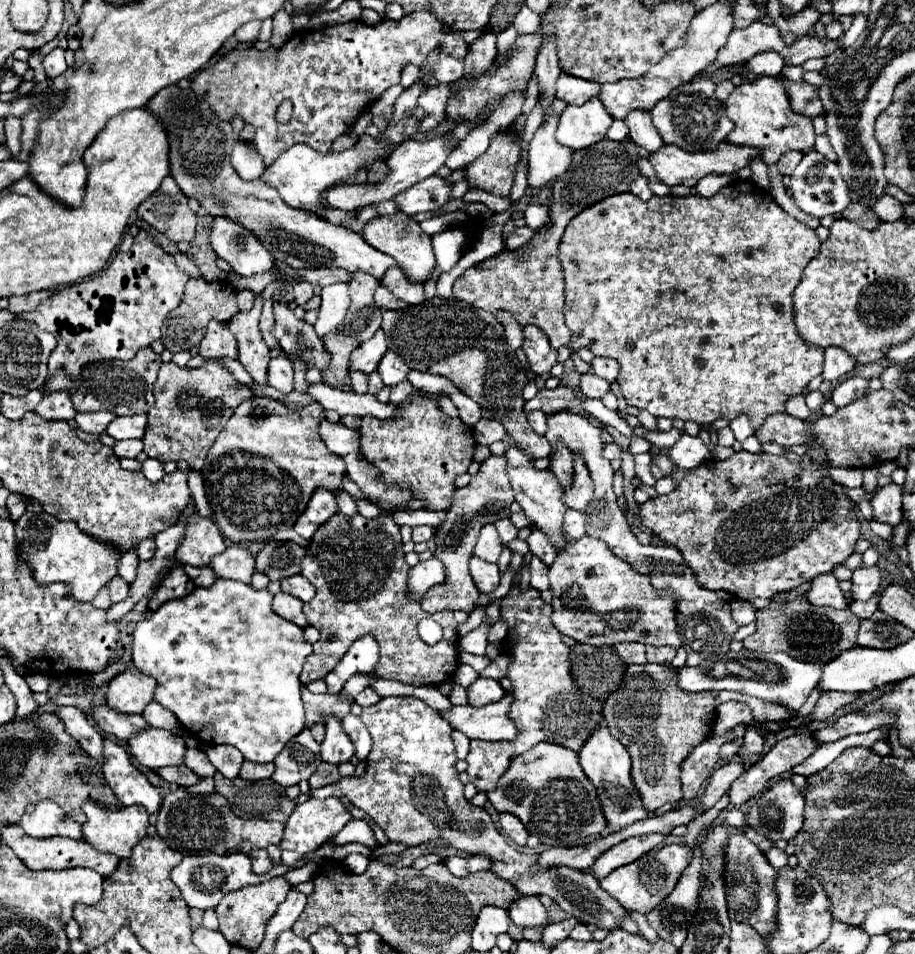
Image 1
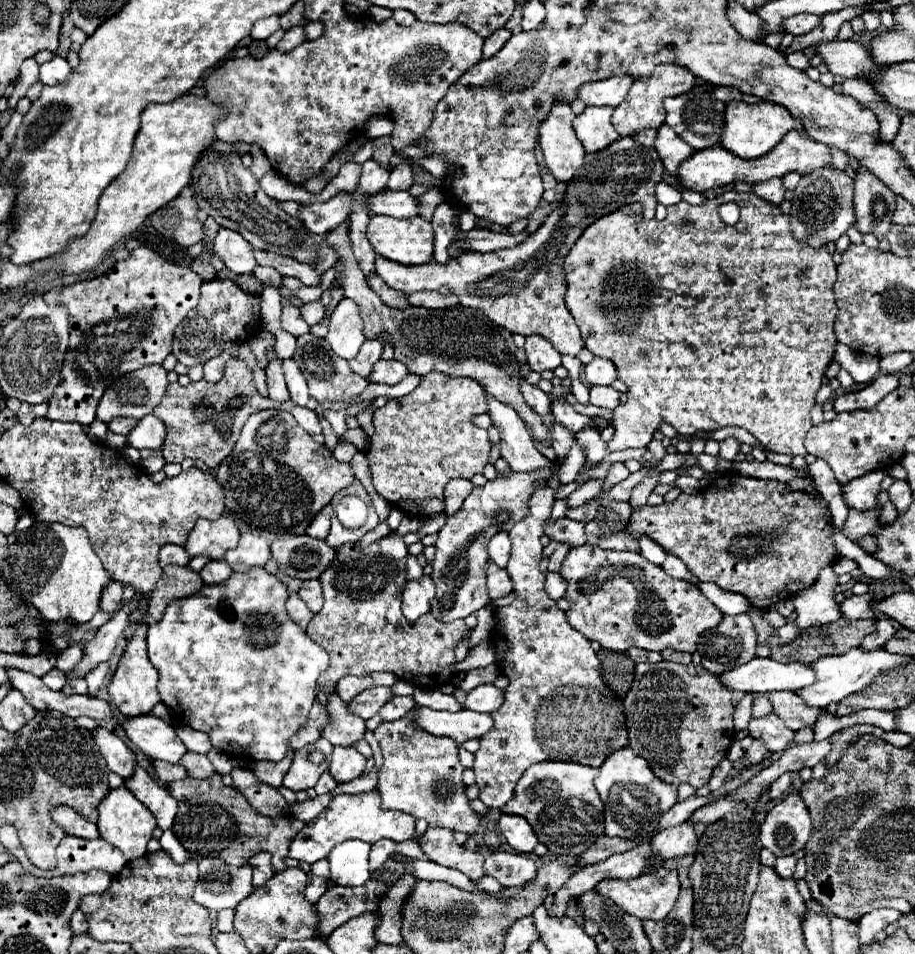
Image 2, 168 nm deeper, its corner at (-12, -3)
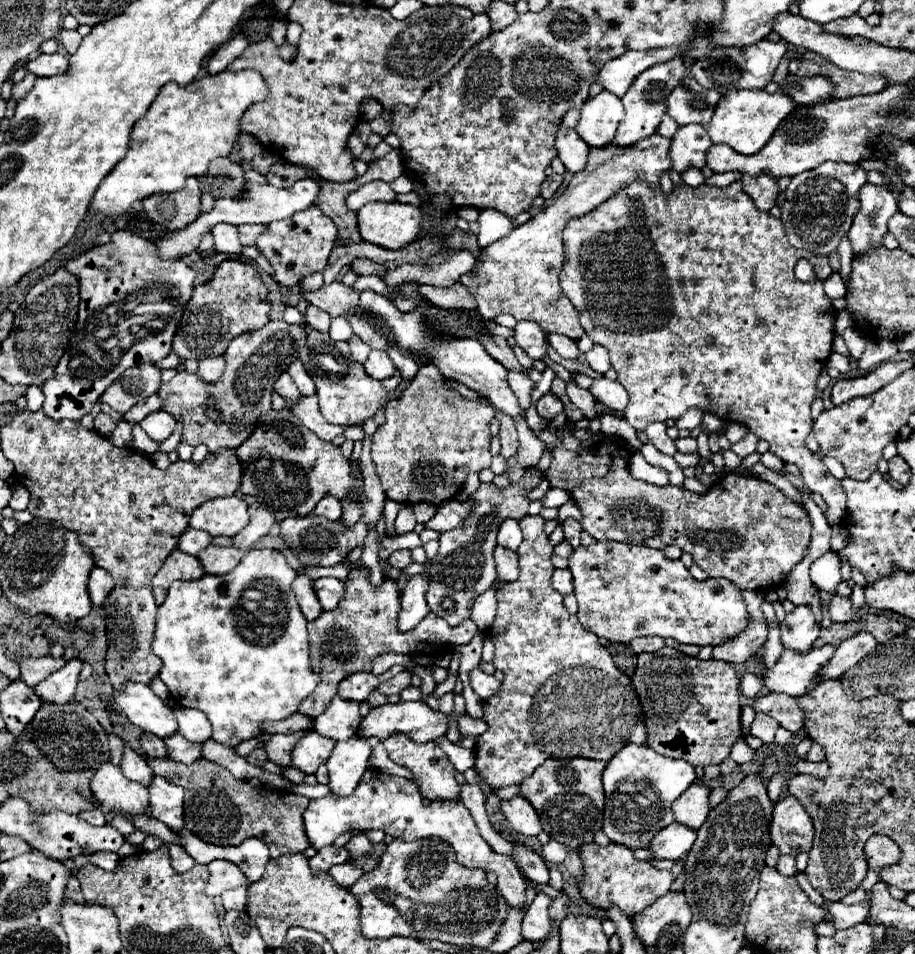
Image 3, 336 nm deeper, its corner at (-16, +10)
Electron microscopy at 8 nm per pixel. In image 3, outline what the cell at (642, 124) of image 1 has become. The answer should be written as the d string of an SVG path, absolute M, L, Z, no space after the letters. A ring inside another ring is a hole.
M700 124L680 126L676 136L672 138L672 150L670 150L672 168L678 172L684 172L690 166L704 168L710 146L712 140L708 138L706 130Z

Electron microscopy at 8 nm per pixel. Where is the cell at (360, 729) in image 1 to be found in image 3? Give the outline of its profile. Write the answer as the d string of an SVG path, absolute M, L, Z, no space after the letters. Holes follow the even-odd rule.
M334 696L328 708L314 718L314 730L326 738L332 740L348 740L356 734L360 724L360 704L342 700L340 696Z

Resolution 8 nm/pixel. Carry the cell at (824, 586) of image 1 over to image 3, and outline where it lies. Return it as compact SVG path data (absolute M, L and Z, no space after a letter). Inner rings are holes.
M796 606L796 610L788 614L784 622L780 622L780 632L782 632L780 640L786 650L804 654L812 650L812 644L818 638L820 626L814 622L810 608Z

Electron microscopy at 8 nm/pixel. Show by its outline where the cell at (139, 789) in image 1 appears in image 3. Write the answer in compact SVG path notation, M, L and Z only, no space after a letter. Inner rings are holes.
M154 776L148 790L150 790L152 816L164 822L168 828L184 830L184 816L182 816L184 790L160 776Z

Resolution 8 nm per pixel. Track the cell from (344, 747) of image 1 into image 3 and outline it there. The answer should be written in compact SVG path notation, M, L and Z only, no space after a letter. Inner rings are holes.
M354 736L346 742L336 742L326 766L328 788L334 796L350 796L360 782L360 776L368 770L370 746L364 738Z

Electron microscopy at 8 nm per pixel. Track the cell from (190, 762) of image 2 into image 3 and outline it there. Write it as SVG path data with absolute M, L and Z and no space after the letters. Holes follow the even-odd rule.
M174 732L172 736L168 736L168 740L164 740L166 748L168 748L168 756L176 762L182 762L182 764L192 764L196 760L202 758L202 744L194 744L194 742L188 742L182 734Z

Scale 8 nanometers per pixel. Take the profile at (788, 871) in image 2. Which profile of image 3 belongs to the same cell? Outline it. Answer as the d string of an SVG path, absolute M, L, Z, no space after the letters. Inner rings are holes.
M780 856L778 858L778 864L776 864L776 870L784 876L794 876L796 874L796 866L794 866L796 858L794 856Z

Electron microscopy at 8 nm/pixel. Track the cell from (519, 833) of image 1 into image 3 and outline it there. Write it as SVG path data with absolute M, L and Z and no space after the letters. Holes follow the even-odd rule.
M514 796L510 800L502 800L502 812L510 824L510 828L522 836L536 836L542 832L540 818L532 804L524 800L524 796Z

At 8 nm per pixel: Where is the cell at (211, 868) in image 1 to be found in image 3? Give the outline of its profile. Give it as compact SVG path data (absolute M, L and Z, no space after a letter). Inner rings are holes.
M212 860L208 868L210 868L210 878L206 884L208 896L220 896L224 890L248 884L242 870L236 864L230 864L228 860Z

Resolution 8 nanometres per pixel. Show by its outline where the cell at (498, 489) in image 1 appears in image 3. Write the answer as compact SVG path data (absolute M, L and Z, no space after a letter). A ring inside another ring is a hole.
M548 452L542 454L536 468L528 468L524 478L508 488L498 488L494 484L480 484L480 490L474 494L478 500L478 506L472 510L472 514L462 522L460 528L444 532L440 536L440 550L436 558L432 560L432 566L428 570L428 590L426 590L426 602L430 610L436 616L442 616L450 626L458 626L462 620L470 616L474 600L486 592L494 580L496 580L496 566L492 560L492 552L496 548L496 534L498 526L506 518L522 518L528 510L528 498L522 494L524 488L532 490L540 484L542 472L548 468L552 456Z

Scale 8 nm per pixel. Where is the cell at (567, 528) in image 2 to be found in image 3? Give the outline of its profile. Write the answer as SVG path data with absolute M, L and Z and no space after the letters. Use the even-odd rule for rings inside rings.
M568 518L566 522L562 522L562 526L564 526L564 540L566 540L572 548L578 548L578 546L580 546L580 532L582 532L580 522Z

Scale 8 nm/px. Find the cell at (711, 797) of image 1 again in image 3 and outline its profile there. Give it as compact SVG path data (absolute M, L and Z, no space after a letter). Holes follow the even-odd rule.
M756 714L754 722L750 726L750 734L756 736L756 738L760 738L766 744L774 742L774 732L776 730L778 730L778 724L768 714Z

